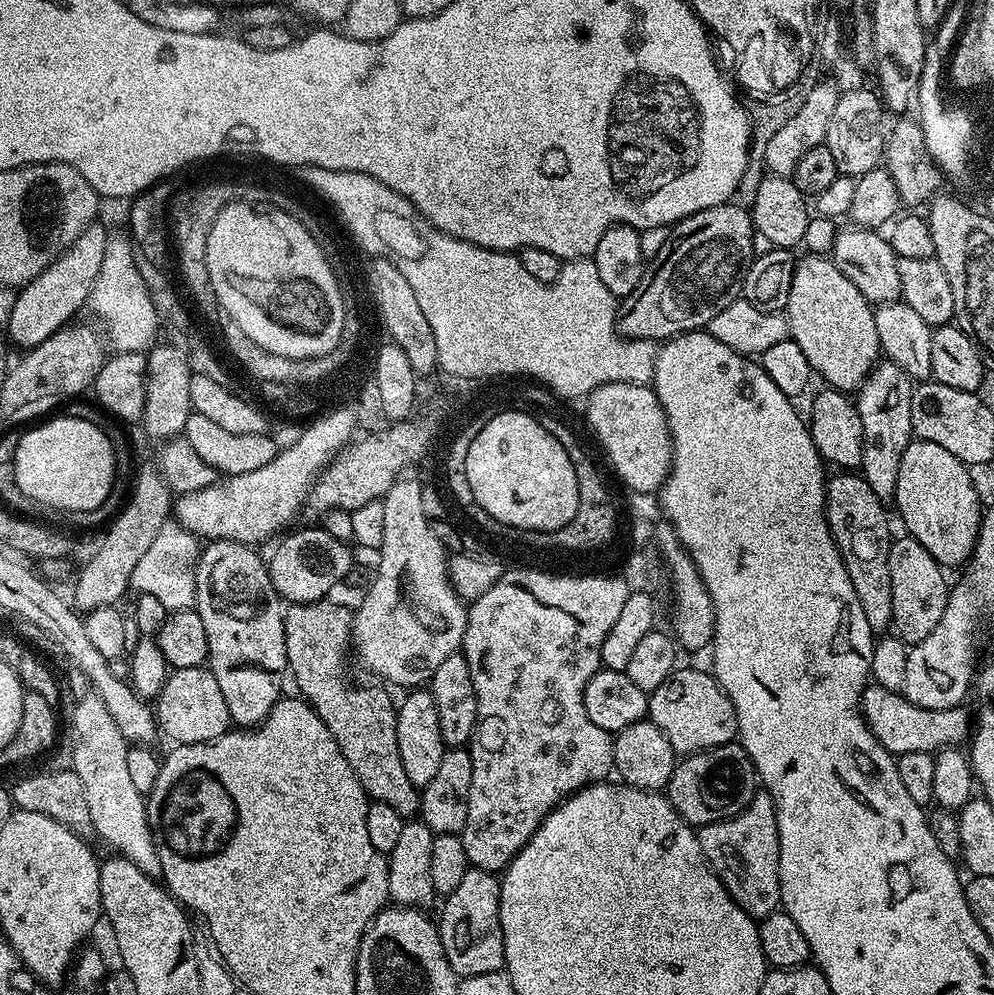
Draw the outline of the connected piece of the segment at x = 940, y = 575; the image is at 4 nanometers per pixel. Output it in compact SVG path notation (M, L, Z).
M907 534L901 536L901 540L900 537L893 539L890 546L890 587L894 597L891 631L904 645L911 646L922 642L922 638L930 638L934 626L942 622L942 614L946 614L950 580L944 577L947 576L945 568L937 562L934 554L930 554L930 550L926 550L926 546L922 546L922 542Z

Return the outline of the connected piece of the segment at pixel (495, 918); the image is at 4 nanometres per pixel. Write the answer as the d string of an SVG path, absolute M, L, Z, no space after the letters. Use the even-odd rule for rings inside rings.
M469 867L458 890L443 897L444 909L438 915L440 941L457 977L490 974L504 968L504 939L500 921L500 876Z

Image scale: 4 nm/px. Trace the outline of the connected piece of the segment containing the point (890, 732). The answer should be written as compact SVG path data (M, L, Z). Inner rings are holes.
M875 682L869 683L860 699L860 711L868 723L868 729L885 750L897 757L915 752L935 754L942 748L963 745L970 736L970 716L964 710L960 706L946 710L926 710L922 706L914 706L914 702L910 702L903 694L891 692Z

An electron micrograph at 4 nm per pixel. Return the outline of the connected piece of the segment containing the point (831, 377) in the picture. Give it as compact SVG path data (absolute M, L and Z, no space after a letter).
M808 254L796 265L786 319L790 338L802 346L813 373L838 392L855 393L881 359L873 305L824 254Z

